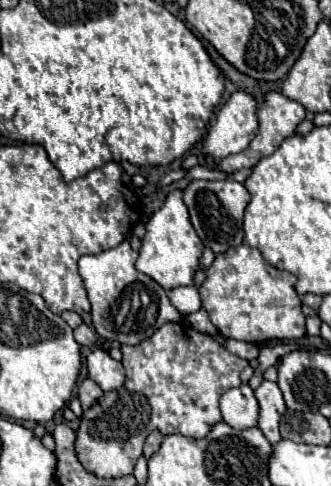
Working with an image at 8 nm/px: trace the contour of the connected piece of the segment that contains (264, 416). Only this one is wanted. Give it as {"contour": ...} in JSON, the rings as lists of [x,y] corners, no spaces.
{"contour":[[[262,381],[262,385],[254,391],[256,399],[260,401],[260,421],[258,427],[262,429],[264,437],[274,445],[276,441],[280,441],[280,433],[278,433],[278,421],[280,415],[284,413],[286,405],[282,399],[282,391],[278,387],[278,383],[274,381]]]}

